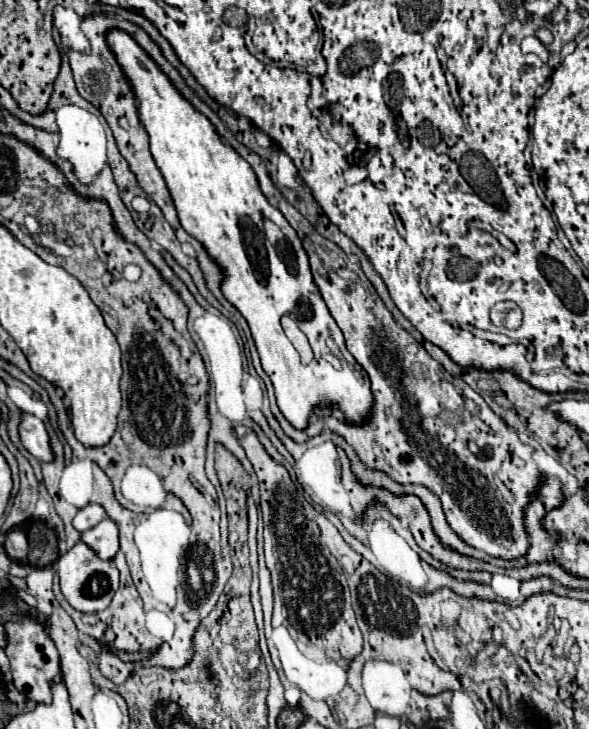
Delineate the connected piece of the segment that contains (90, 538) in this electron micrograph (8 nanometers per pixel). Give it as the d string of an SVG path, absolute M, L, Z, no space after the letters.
M110 518L102 520L98 526L82 532L82 542L94 550L94 554L102 560L112 560L118 552L118 526L110 522Z

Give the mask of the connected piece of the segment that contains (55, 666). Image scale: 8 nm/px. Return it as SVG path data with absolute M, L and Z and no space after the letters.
M6 622L4 628L8 634L6 656L10 660L14 686L28 700L34 700L36 704L50 704L52 682L60 676L60 664L58 664L58 650L54 642L50 642L46 628L38 626L38 622Z

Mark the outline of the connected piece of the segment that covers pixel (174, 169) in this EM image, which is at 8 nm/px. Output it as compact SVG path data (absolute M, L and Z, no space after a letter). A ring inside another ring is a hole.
M122 30L108 32L106 40L108 40L108 46L112 48L112 52L116 54L126 78L134 86L134 94L138 98L138 112L140 112L142 124L150 136L150 150L154 154L154 160L158 162L158 168L162 170L166 186L172 194L180 224L192 238L196 238L204 246L208 256L218 266L222 266L224 278L220 282L220 290L222 290L224 298L248 322L248 328L252 332L254 344L256 344L258 354L260 354L262 368L272 380L278 408L284 414L284 418L296 430L306 430L314 410L326 408L328 412L336 412L346 424L352 424L352 426L366 424L370 420L372 406L374 406L374 396L370 390L370 378L366 376L362 366L354 360L354 356L346 350L346 340L344 340L342 330L338 328L336 320L328 312L326 304L322 304L320 290L312 278L312 270L308 264L308 254L302 248L302 240L298 238L296 230L288 224L288 220L282 216L282 212L266 200L250 164L242 156L234 154L234 150L230 150L230 146L222 144L222 140L218 138L210 120L204 118L202 114L198 114L190 106L190 102L186 102L182 98L182 94L172 86L172 82L158 70L158 66L154 66L150 56ZM264 218L272 220L284 234L284 242L278 250L266 240ZM284 314L288 314L298 324L298 328L308 336L310 346L314 350L314 358L310 364L300 362L296 348L286 338L286 334L280 326L280 318Z

